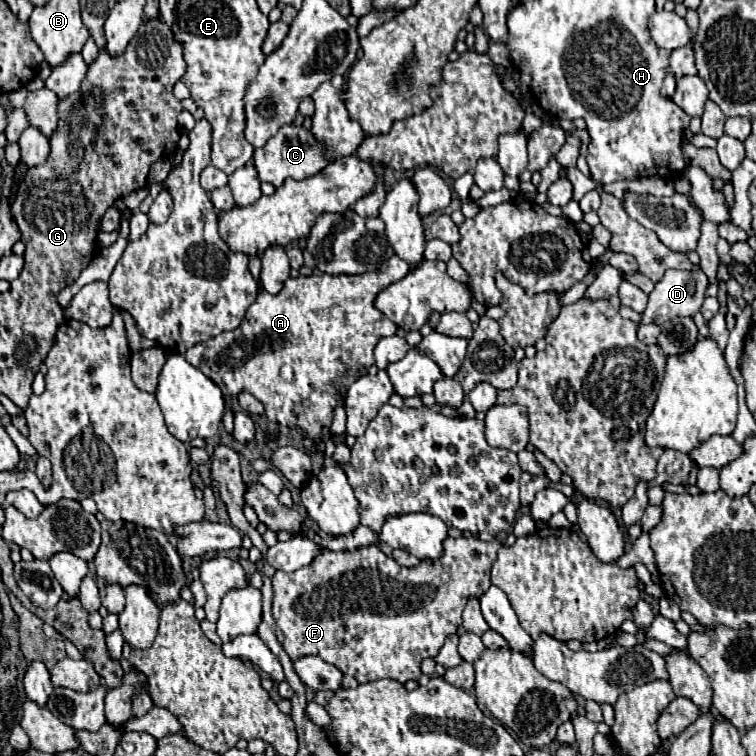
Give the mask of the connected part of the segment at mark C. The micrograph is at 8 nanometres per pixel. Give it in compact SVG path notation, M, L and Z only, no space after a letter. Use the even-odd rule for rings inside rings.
M297 125L281 127L281 131L277 131L277 135L273 135L265 143L265 147L255 149L253 161L255 161L255 167L259 171L259 179L273 183L275 187L281 187L287 177L305 179L305 177L317 175L319 171L323 171L331 163L331 159L327 159L325 143L321 143L309 129L297 127Z

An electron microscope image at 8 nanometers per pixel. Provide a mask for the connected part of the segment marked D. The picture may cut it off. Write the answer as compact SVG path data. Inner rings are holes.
M669 269L649 295L647 309L641 323L661 325L679 315L691 317L703 305L707 277L703 271L675 271Z

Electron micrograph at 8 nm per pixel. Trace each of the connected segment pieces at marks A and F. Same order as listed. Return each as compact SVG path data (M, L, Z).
M393 255L387 263L383 263L373 273L363 275L309 275L287 279L283 289L277 295L267 293L263 287L259 289L257 301L249 307L245 319L235 331L225 331L207 343L193 345L185 359L193 363L193 367L201 369L217 387L221 387L225 401L231 401L241 391L251 391L259 397L267 407L271 405L271 421L287 427L301 427L309 433L311 439L319 441L321 427L331 425L333 409L343 405L345 391L353 385L361 375L367 373L367 367L375 363L373 349L379 339L395 335L397 325L389 321L381 311L373 307L373 297L395 283L403 275L413 269L411 263L405 263L401 257Z
M459 537L445 541L445 553L439 561L421 561L417 567L405 569L377 547L357 551L323 551L311 565L293 573L275 571L273 575L273 617L275 635L285 653L295 661L303 655L317 655L335 665L341 673L355 677L359 683L391 677L399 683L421 677L421 661L435 657L447 635L461 625L461 613L469 595L479 597L489 585L491 565L497 559L501 543L497 539L485 543L475 537Z

